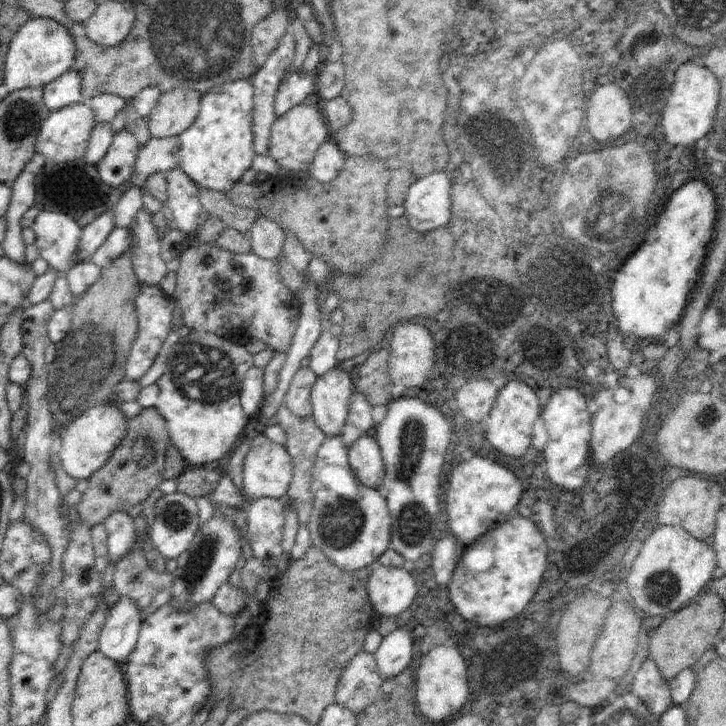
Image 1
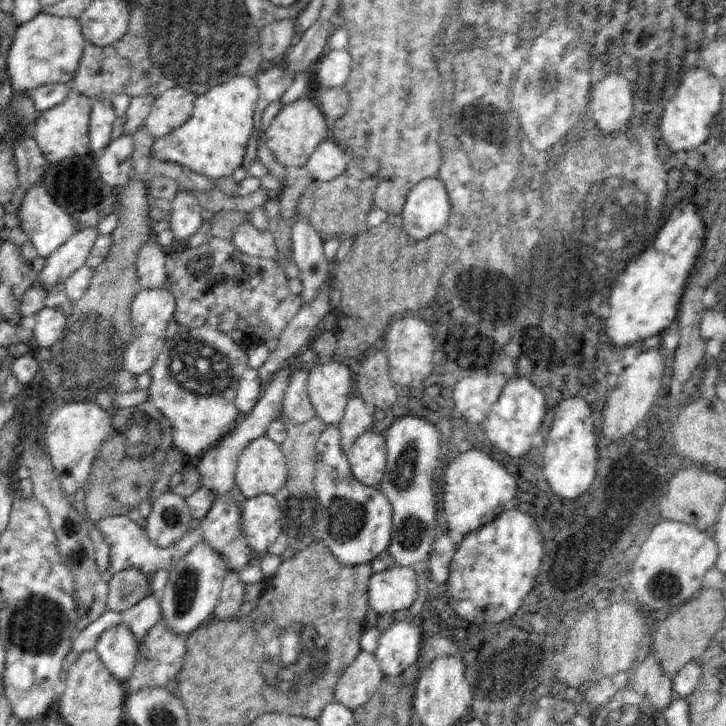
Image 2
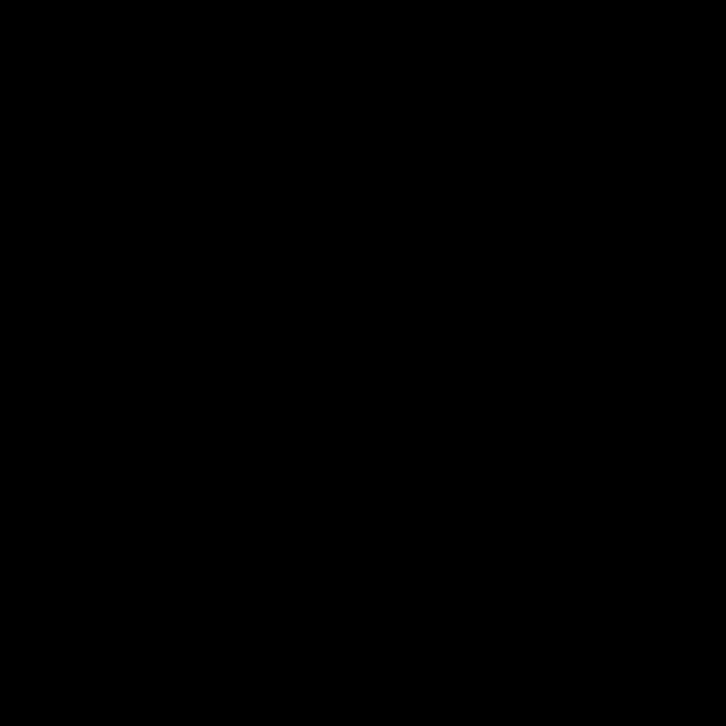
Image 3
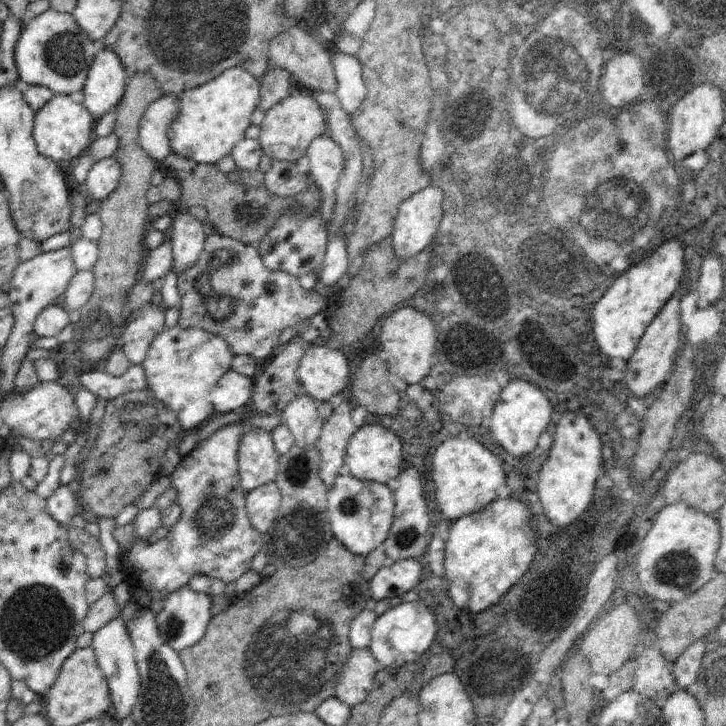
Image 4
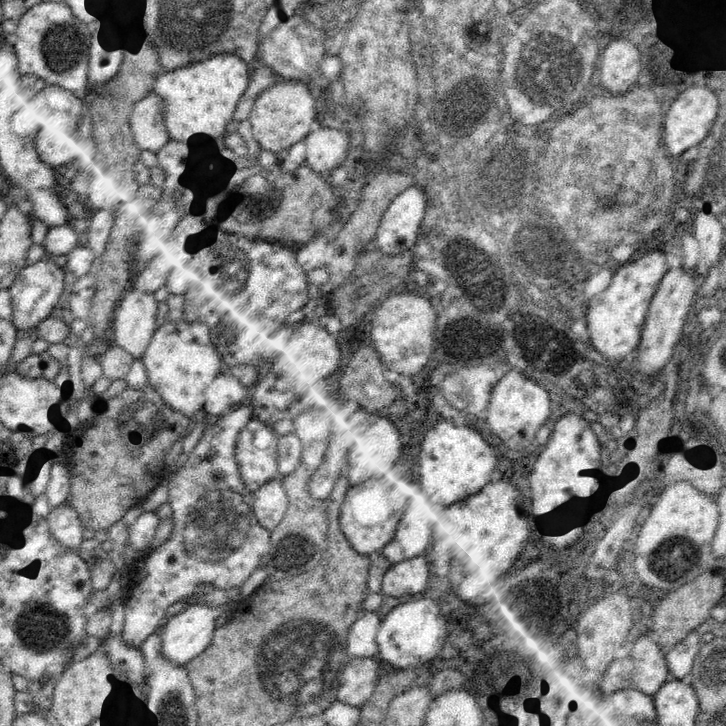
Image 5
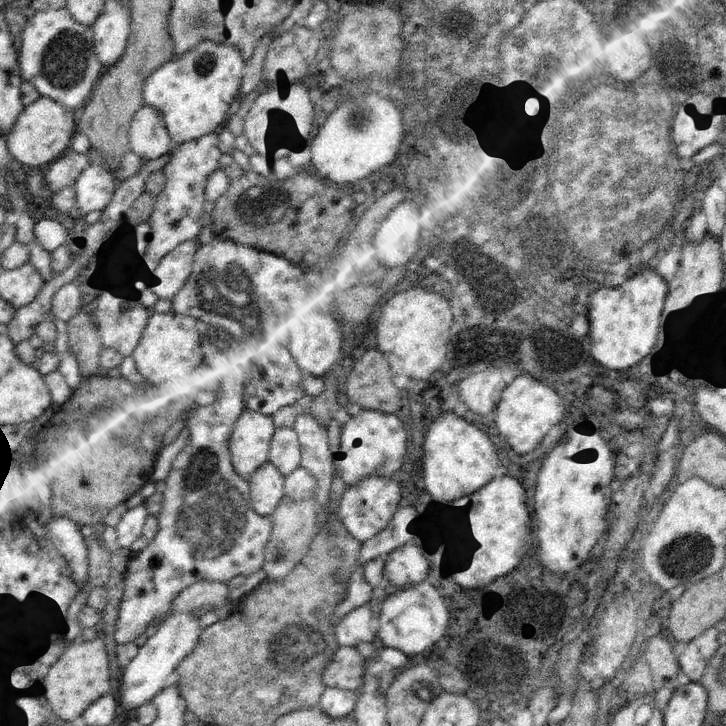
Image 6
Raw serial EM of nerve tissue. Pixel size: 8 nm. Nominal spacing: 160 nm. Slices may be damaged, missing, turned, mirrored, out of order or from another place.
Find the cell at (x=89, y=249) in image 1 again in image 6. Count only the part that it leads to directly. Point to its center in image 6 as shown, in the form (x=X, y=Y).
(x=19, y=287)

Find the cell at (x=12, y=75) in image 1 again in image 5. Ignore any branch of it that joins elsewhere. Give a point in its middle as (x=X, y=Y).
(x=51, y=43)

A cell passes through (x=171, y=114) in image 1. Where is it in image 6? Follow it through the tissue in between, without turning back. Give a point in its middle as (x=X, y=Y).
(x=149, y=135)

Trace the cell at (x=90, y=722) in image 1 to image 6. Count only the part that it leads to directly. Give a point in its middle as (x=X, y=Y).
(x=81, y=676)

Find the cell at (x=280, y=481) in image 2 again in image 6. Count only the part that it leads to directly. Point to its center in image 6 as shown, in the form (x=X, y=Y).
(x=252, y=438)

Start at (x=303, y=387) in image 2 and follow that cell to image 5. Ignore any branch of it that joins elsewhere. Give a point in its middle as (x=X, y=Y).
(x=313, y=429)

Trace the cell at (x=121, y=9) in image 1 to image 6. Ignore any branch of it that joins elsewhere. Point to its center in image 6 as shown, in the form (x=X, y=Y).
(x=85, y=3)

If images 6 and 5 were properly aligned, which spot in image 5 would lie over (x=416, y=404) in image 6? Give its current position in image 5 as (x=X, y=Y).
(x=407, y=401)

